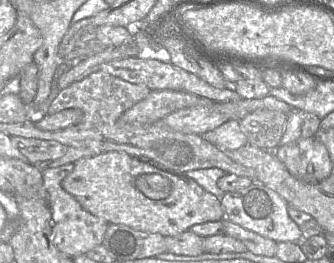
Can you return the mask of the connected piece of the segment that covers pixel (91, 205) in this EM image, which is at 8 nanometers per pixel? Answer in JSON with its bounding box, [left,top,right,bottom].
[62,151,225,236]

